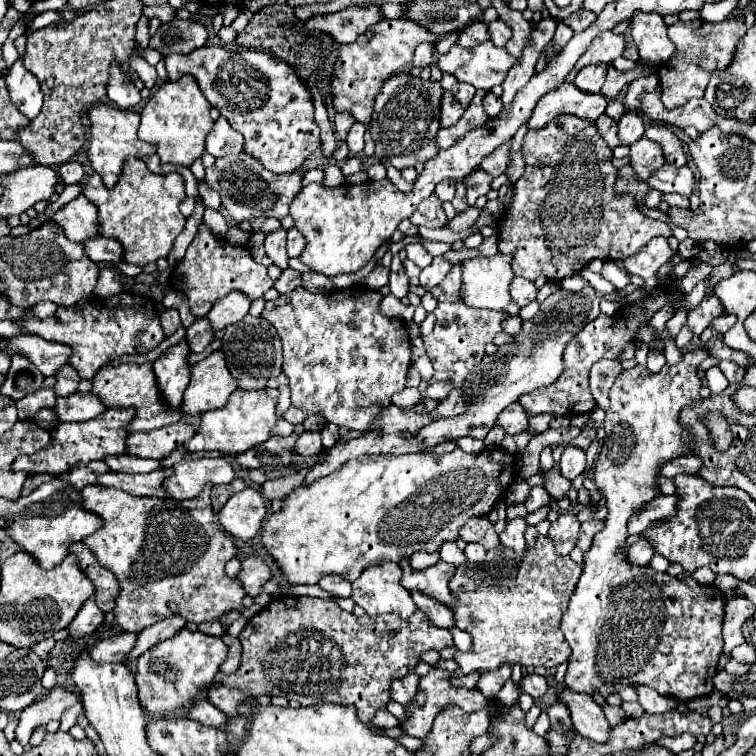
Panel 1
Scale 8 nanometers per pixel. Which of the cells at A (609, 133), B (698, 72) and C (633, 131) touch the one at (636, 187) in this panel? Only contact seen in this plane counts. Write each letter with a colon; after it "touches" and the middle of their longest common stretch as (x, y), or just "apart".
A: apart
B: apart
C: apart

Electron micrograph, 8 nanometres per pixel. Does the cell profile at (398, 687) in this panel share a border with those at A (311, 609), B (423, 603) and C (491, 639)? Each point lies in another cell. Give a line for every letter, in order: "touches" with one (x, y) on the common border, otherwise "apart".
A: touches (395, 680)
B: apart
C: apart

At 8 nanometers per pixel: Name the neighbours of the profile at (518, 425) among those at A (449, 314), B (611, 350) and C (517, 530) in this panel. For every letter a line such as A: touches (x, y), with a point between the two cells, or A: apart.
A: apart
B: touches (523, 408)
C: apart

